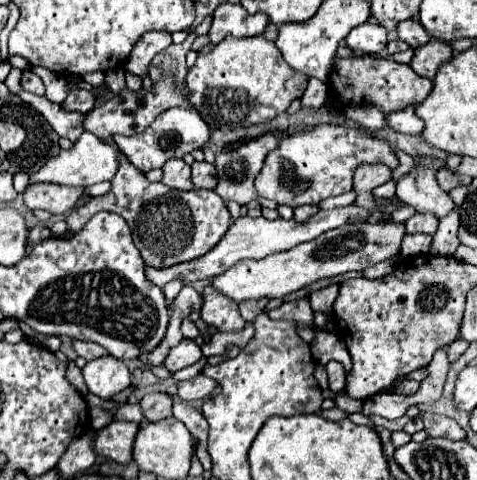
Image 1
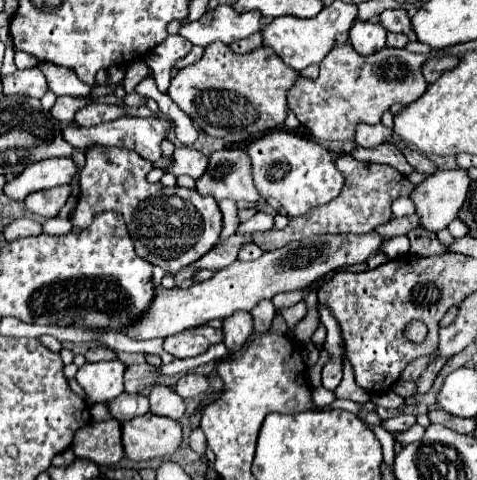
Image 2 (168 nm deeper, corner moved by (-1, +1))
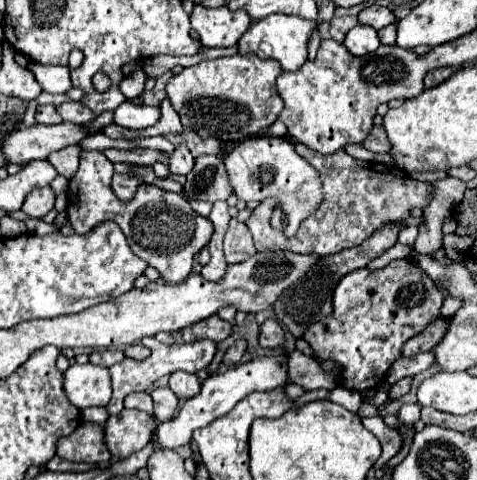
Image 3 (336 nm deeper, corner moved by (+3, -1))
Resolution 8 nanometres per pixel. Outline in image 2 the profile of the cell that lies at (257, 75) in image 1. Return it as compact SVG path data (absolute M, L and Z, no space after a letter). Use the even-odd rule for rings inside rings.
M214 43L214 45L206 47L206 53L198 63L188 65L176 73L176 77L172 79L172 83L168 87L168 95L180 105L180 109L192 119L192 123L198 129L202 129L206 135L226 137L226 135L236 133L236 129L238 129L238 133L244 131L248 135L260 135L260 133L272 131L284 123L286 109L288 109L286 93L294 85L296 77L299 77L299 73L286 67L286 63L268 47L258 47L250 53L238 55L228 45Z

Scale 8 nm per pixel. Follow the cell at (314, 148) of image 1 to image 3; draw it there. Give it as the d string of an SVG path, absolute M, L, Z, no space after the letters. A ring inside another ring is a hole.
M248 137L224 157L224 163L238 199L258 203L264 199L276 199L280 203L282 211L288 213L288 223L284 227L286 237L294 235L300 223L318 211L324 201L318 169L314 169L300 153L296 153L294 145L284 137Z

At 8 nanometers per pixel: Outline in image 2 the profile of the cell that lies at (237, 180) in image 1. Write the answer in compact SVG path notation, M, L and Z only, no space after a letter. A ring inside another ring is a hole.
M222 149L210 155L206 173L196 179L200 195L212 195L216 201L232 199L254 203L260 199L250 179L250 159L242 149Z

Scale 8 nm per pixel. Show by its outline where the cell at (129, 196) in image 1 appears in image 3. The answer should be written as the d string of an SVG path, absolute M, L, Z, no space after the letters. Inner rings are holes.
M86 151L86 153L82 153L80 169L78 169L78 173L76 173L76 175L70 179L70 183L68 183L68 207L66 207L66 215L68 215L68 221L70 221L70 225L74 227L74 231L80 233L80 235L84 235L84 233L88 233L92 227L96 227L98 223L112 219L112 221L116 221L116 223L120 225L120 229L124 231L130 249L132 249L140 259L144 259L150 267L158 269L160 275L162 275L162 279L164 279L166 283L180 283L180 281L184 281L184 279L190 275L190 271L192 271L194 255L200 253L200 251L210 243L210 239L212 239L212 233L214 233L212 221L210 221L208 217L198 215L184 199L174 201L174 199L170 197L172 193L162 191L162 189L152 187L152 185L142 185L142 187L138 187L134 199L130 199L130 201L120 201L120 199L114 195L112 185L110 185L112 175L114 175L114 165L112 165L100 151Z

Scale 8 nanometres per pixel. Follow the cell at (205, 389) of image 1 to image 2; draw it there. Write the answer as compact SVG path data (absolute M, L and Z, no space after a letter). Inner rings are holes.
M184 373L178 383L176 383L176 393L180 393L180 397L188 399L188 397L200 397L208 391L208 381L202 375L196 373Z

